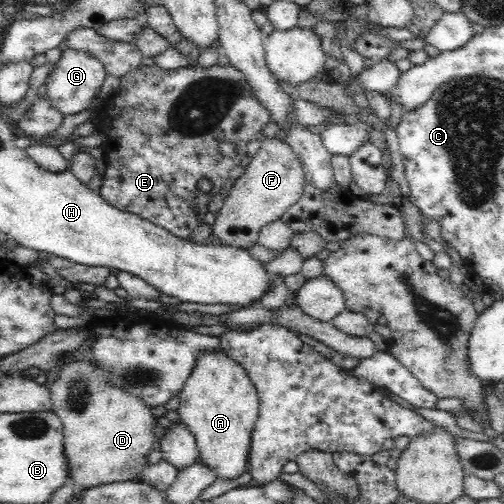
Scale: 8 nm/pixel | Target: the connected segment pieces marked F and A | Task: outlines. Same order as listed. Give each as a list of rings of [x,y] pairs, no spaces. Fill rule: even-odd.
[[[277,135],[263,137],[260,149],[252,156],[245,173],[237,179],[229,191],[224,192],[226,200],[216,215],[213,234],[222,245],[236,249],[248,249],[258,243],[259,230],[282,215],[302,198],[305,187],[305,172],[297,153],[285,140]]]
[[[221,348],[198,352],[194,368],[179,393],[181,420],[193,432],[199,459],[220,478],[236,478],[246,472],[250,437],[259,413],[258,390],[247,370]]]

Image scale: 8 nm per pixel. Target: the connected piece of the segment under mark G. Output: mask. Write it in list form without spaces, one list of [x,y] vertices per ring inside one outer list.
[[[68,48],[62,51],[59,60],[55,62],[46,77],[44,83],[47,90],[46,97],[50,104],[64,116],[78,114],[83,110],[90,111],[99,106],[98,95],[106,75],[105,65],[101,60],[98,60],[97,56]]]

